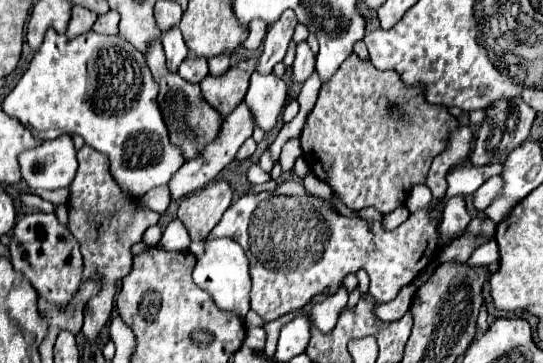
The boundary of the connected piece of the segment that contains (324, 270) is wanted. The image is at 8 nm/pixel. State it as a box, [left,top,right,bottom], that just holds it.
[190,126,472,322]

